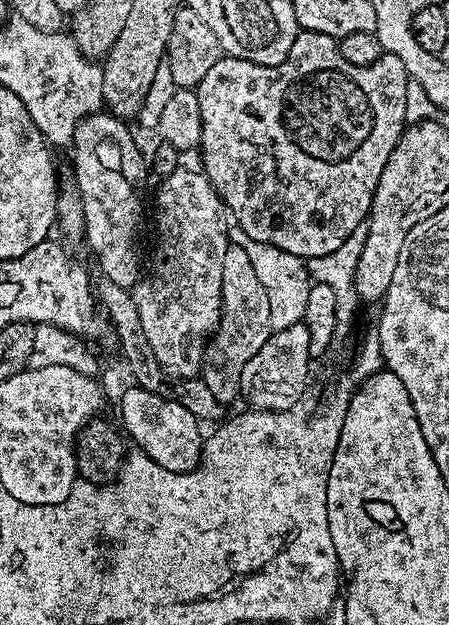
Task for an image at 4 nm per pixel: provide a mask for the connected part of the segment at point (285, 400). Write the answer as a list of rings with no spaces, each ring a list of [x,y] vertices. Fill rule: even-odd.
[[[304,321],[290,328],[274,330],[263,349],[243,365],[240,398],[246,399],[250,408],[259,411],[292,411],[305,395],[305,386],[309,383],[311,360],[311,333],[307,333]]]

